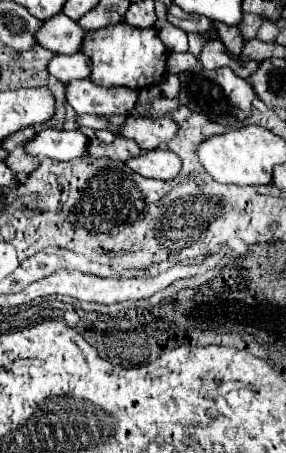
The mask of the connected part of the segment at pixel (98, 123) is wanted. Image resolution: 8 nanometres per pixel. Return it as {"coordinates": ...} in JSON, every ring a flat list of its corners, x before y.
{"coordinates":[[88,114,80,116,78,124,80,126,88,126,92,130,108,130,108,126,110,126,110,122,106,118,102,118,102,116,88,116]]}

